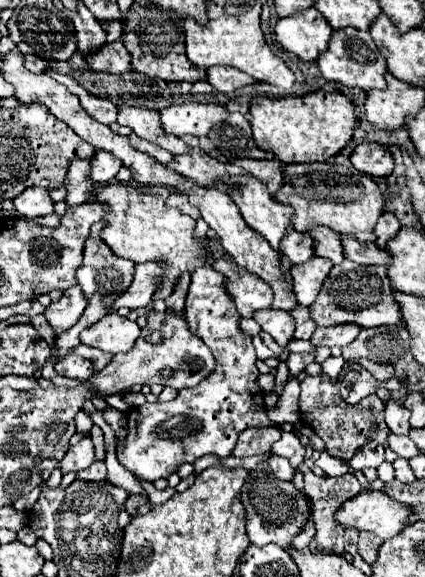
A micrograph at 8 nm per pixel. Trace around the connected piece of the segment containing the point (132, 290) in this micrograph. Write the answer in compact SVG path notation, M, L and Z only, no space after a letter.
M156 262L138 264L130 288L116 298L114 306L110 306L110 312L118 312L124 306L130 310L140 308L140 306L148 306L150 298L156 290L156 282L160 278L162 278L162 266L158 266Z

